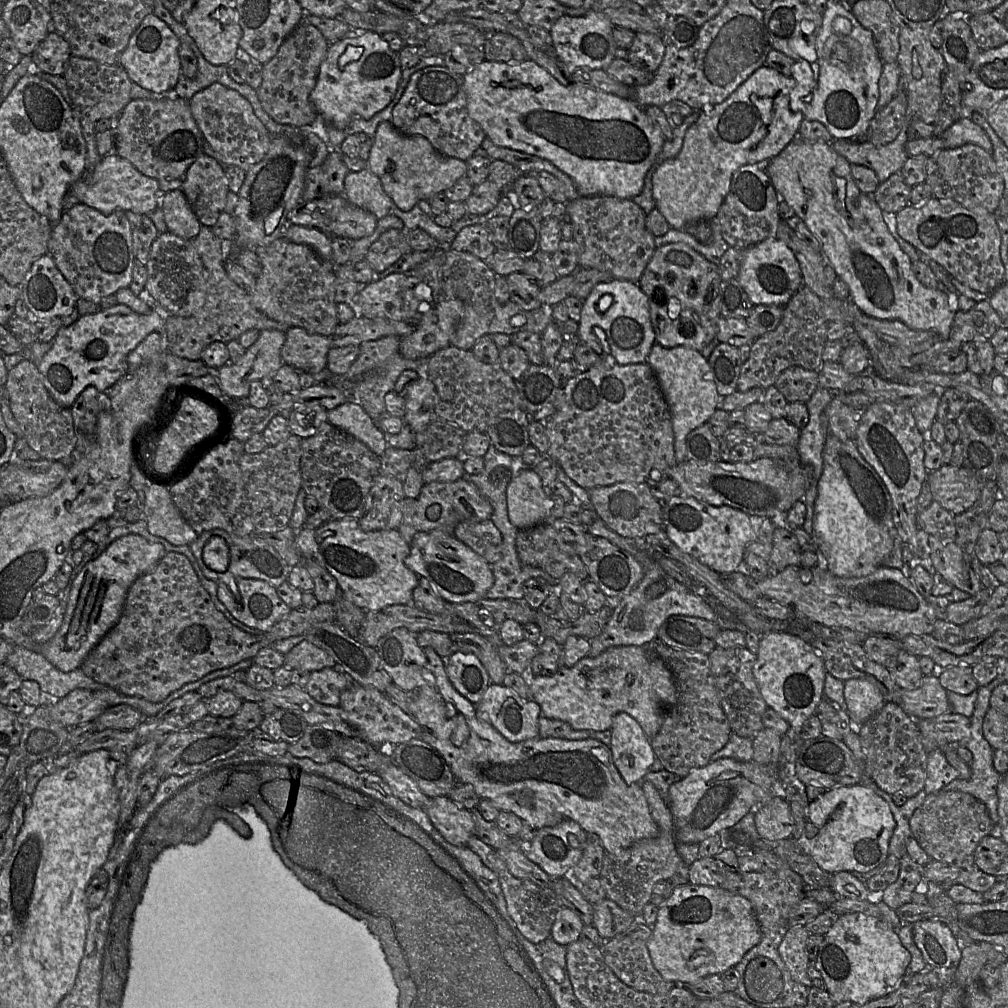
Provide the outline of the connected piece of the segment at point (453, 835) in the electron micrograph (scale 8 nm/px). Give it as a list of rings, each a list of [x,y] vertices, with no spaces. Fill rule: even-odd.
[[[448,796],[430,799],[426,812],[436,830],[452,845],[466,846],[474,835],[472,812]]]

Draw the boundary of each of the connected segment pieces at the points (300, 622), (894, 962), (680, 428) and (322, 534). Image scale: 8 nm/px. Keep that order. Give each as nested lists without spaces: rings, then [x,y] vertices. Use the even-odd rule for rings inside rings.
[[[167,552],[151,572],[140,576],[130,586],[119,621],[91,650],[83,661],[81,670],[88,677],[119,693],[160,702],[189,682],[197,681],[212,671],[253,659],[261,649],[271,647],[273,642],[302,635],[316,623],[334,621],[335,618],[334,603],[323,602],[312,608],[291,609],[287,616],[267,631],[259,634],[246,633],[234,626],[216,608],[188,558],[180,553]]]
[[[854,912],[836,916],[819,946],[814,966],[821,973],[825,990],[834,1000],[863,1004],[892,992],[906,976],[910,961],[911,955],[902,945],[894,927],[881,919]]]
[[[654,344],[647,357],[671,414],[674,433],[674,451],[677,463],[686,459],[686,437],[694,429],[708,422],[715,411],[720,408],[722,398],[718,392],[710,364],[702,353],[688,347],[663,347]]]
[[[330,519],[318,528],[303,527],[297,531],[296,544],[303,558],[302,564],[314,560],[324,567],[338,582],[342,595],[366,611],[378,611],[395,604],[412,604],[413,590],[420,577],[406,564],[410,543],[404,540],[398,529],[364,531],[357,519]]]

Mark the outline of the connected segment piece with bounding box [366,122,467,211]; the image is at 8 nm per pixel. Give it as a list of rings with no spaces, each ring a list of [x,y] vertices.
[[[382,122],[372,138],[373,144],[367,159],[367,169],[375,174],[385,192],[402,211],[410,211],[420,201],[429,201],[444,193],[467,172],[467,162],[439,153],[422,136],[401,134],[390,122]]]

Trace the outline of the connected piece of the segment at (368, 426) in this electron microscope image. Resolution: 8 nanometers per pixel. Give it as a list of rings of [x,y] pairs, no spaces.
[[[347,401],[329,410],[327,421],[333,427],[363,442],[378,456],[381,456],[389,447],[385,433],[376,426],[376,422],[355,401]]]

